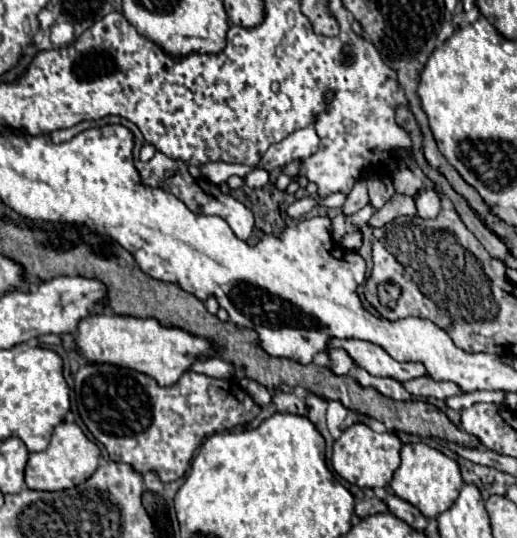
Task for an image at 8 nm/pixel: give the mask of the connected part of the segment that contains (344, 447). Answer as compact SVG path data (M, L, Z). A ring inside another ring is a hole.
M355 423L343 431L343 435L333 443L333 469L357 487L385 487L391 483L393 473L399 467L401 441L395 433L375 433L363 423Z

